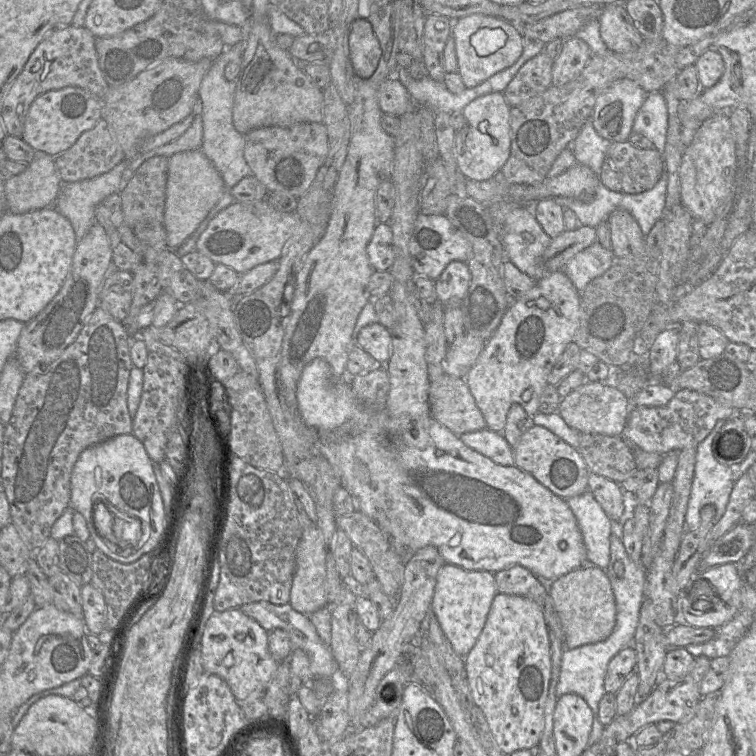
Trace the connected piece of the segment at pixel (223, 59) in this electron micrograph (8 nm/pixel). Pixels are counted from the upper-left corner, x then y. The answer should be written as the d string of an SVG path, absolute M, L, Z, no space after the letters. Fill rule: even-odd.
M225 49L222 54L213 61L212 66L205 74L198 90L198 97L203 104L201 118L203 121L203 140L200 150L211 161L216 170L220 173L225 191L222 198L209 212L207 217L200 223L197 229L181 244L176 253L181 257L196 250L196 242L202 232L207 228L210 221L223 209L231 205L235 200L230 190L242 178L252 175L251 169L244 159L244 135L239 133L233 125L233 103L236 91L236 81L230 82L225 78L226 66L234 61L240 60L242 50Z

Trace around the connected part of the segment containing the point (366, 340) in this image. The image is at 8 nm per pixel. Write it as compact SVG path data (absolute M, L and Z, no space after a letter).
M379 322L367 325L360 330L357 344L374 358L378 365L386 367L391 354L390 330Z

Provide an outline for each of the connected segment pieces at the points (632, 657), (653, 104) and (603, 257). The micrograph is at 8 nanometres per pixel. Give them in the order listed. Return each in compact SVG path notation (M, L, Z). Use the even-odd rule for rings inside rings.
M633 646L619 651L609 662L604 687L607 693L616 695L627 678L636 672L637 654Z
M662 92L649 93L633 123L633 134L641 134L652 141L663 156L668 131L668 110Z
M598 241L576 254L562 271L581 293L595 278L604 274L614 263L611 249L605 249Z

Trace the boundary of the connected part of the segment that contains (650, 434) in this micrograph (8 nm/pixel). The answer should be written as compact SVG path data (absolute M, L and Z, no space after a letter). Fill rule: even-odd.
M677 389L674 397L664 406L632 407L625 429L620 436L645 452L665 455L669 452L696 448L711 432L718 420L727 420L736 413L737 410L718 402L711 396L689 389Z

